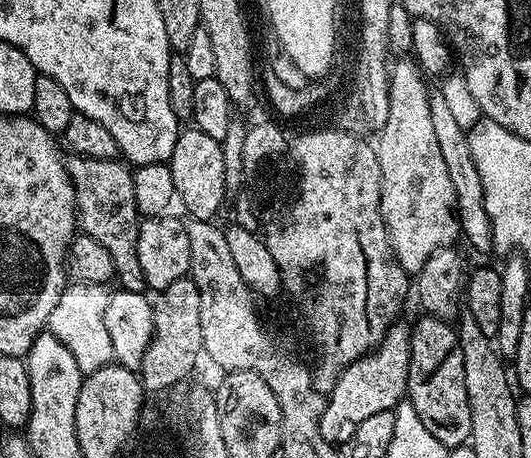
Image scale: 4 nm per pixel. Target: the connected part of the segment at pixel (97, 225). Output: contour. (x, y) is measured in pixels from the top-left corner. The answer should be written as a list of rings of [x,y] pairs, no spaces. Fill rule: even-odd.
[[[76,155],[66,156],[64,163],[75,191],[77,224],[80,232],[86,237],[95,239],[95,243],[107,247],[107,251],[111,255],[111,261],[115,263],[115,281],[120,288],[132,293],[145,293],[147,286],[143,279],[143,270],[139,267],[139,251],[137,250],[139,214],[135,207],[135,183],[130,166],[117,159],[111,161],[107,159],[87,159]]]

